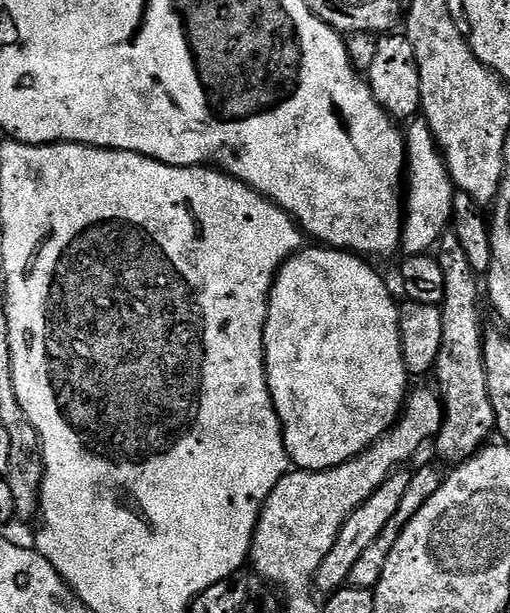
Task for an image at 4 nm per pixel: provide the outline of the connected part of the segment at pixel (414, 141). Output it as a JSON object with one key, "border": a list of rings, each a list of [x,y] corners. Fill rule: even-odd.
{"border":[[[414,121],[405,128],[406,173],[404,176],[404,218],[402,220],[403,256],[424,255],[437,248],[443,235],[447,234],[454,218],[454,182],[446,171],[446,162],[438,150],[438,142],[429,125]]]}

